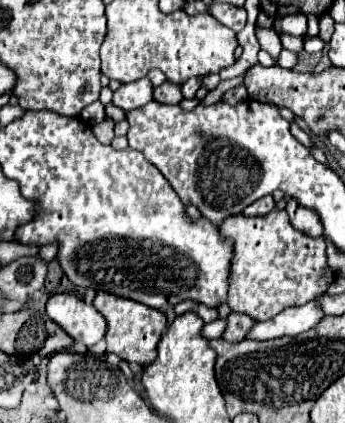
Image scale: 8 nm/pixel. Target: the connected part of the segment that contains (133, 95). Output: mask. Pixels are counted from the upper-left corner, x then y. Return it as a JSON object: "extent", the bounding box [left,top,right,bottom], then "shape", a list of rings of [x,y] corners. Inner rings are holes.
{"extent":[112,78,154,112],"shape":[[[140,78],[140,80],[134,80],[134,82],[122,84],[114,92],[112,104],[130,112],[134,108],[140,108],[140,106],[148,104],[152,100],[152,90],[154,90],[154,86],[150,84],[148,78]]]}

